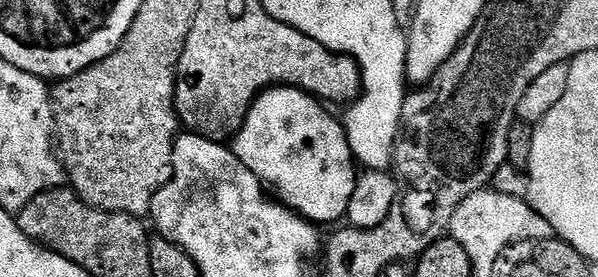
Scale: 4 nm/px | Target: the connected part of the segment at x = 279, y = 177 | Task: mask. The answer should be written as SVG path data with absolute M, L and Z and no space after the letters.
M270 87L252 102L243 125L234 136L238 161L246 165L250 173L257 175L261 183L271 188L279 202L317 225L336 223L339 219L341 222L347 216L358 174L358 164L350 149L343 122L339 118L335 119L327 110L331 111L321 100L297 87Z

